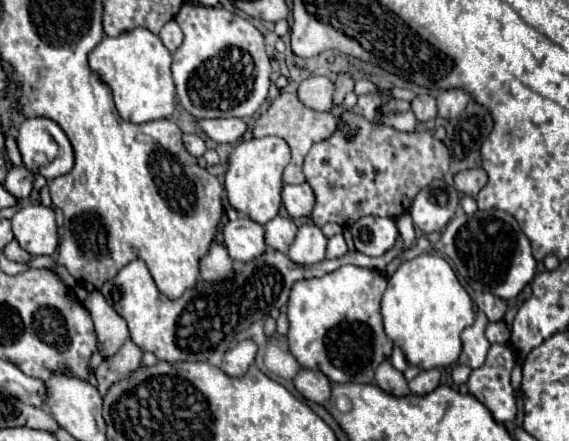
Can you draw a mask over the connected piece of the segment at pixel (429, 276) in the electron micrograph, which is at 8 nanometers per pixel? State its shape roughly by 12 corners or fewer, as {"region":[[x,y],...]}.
{"region":[[441,255],[389,277],[385,333],[421,369],[453,365],[475,321]]}

